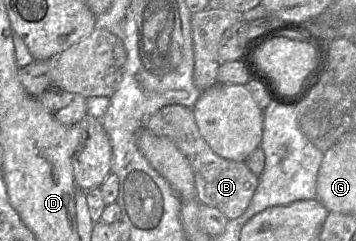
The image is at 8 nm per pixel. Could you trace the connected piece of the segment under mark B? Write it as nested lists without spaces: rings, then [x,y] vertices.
[[[177,104],[164,106],[147,119],[145,127],[168,138],[186,157],[194,173],[197,200],[201,204],[217,208],[228,219],[243,215],[257,190],[259,176],[245,162],[224,159],[214,153],[201,136],[191,108]]]

